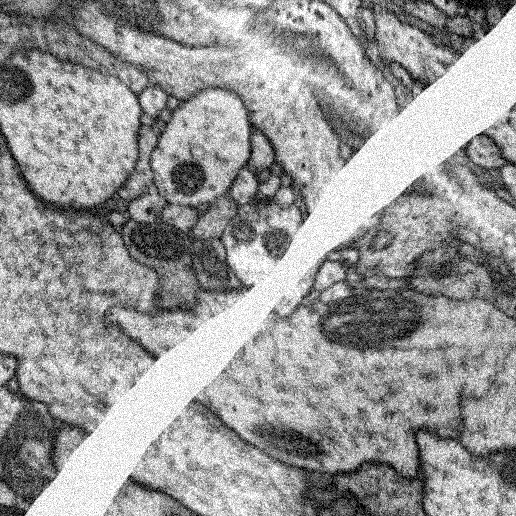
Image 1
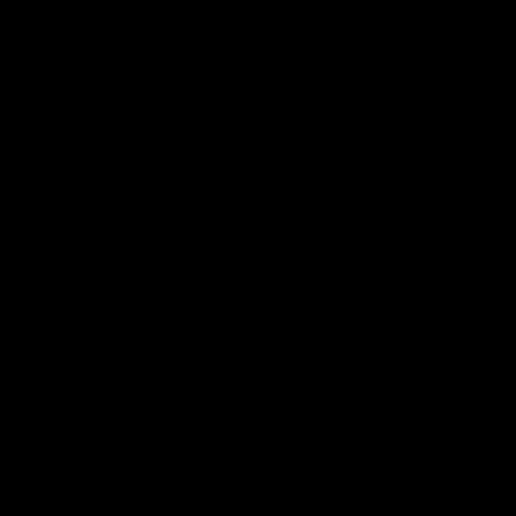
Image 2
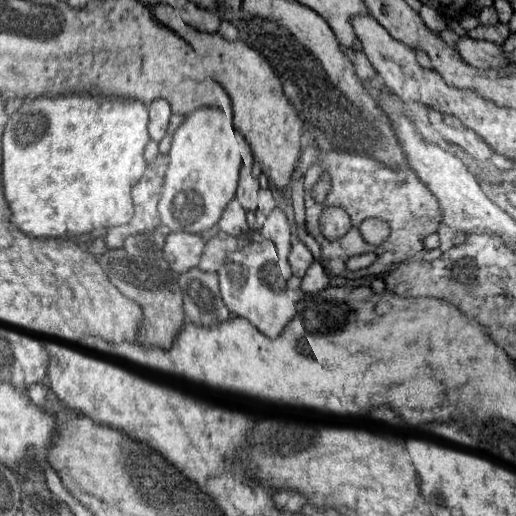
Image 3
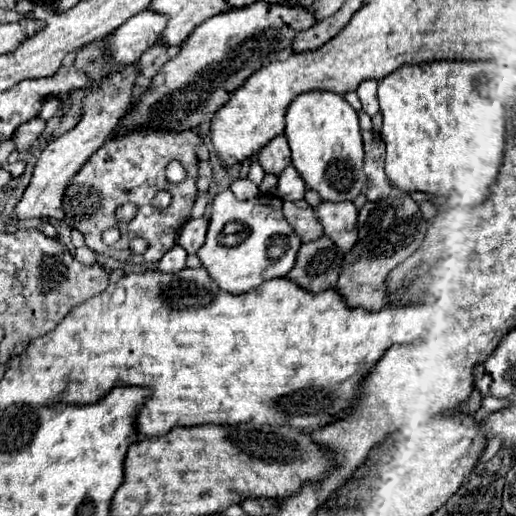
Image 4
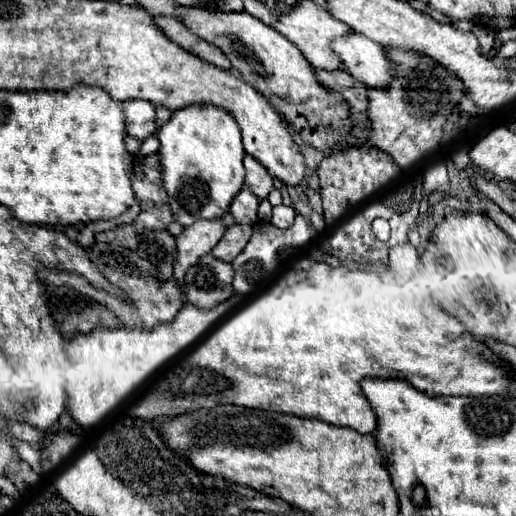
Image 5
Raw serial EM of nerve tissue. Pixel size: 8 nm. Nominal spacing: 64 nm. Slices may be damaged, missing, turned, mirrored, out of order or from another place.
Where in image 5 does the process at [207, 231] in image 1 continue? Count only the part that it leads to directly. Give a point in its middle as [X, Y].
[233, 243]

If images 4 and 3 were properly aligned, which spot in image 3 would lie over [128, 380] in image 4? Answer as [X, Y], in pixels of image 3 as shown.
[375, 400]

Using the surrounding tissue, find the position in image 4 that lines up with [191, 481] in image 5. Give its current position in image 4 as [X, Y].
[330, 507]

